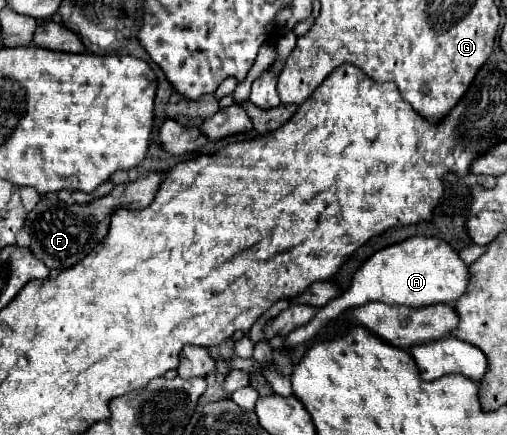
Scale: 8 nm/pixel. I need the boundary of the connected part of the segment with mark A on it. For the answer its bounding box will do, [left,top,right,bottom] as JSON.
[284,236,470,350]

